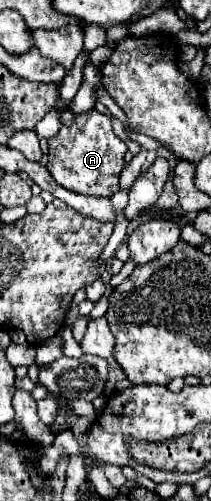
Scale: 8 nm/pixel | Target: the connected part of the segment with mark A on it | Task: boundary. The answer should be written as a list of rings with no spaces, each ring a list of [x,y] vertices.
[[[90,109],[76,115],[72,125],[62,125],[58,135],[48,139],[48,165],[46,169],[58,185],[92,197],[112,197],[120,185],[118,177],[124,167],[124,155],[128,147],[112,131],[110,117]]]

